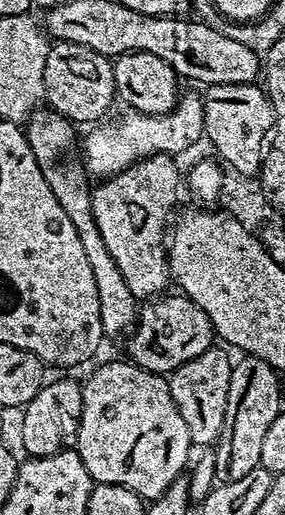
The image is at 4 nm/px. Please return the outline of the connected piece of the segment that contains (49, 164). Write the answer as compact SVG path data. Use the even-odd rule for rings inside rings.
M38 108L29 115L23 129L31 144L31 152L35 152L35 160L39 160L39 168L43 172L47 184L51 184L51 192L55 192L55 200L59 200L59 204L63 204L63 212L67 212L71 224L75 224L75 232L79 232L79 240L83 243L83 252L87 252L87 264L91 264L91 276L95 276L95 289L99 292L101 333L106 339L117 338L121 333L124 335L136 321L139 299L131 292L131 288L127 288L127 280L123 280L123 272L119 272L119 264L115 264L115 260L111 258L111 252L107 252L107 244L103 244L103 236L99 234L99 224L95 224L93 219L91 178L85 169L84 161L78 155L77 158L73 155L73 149L76 146L78 149L79 146L78 127L52 108Z

